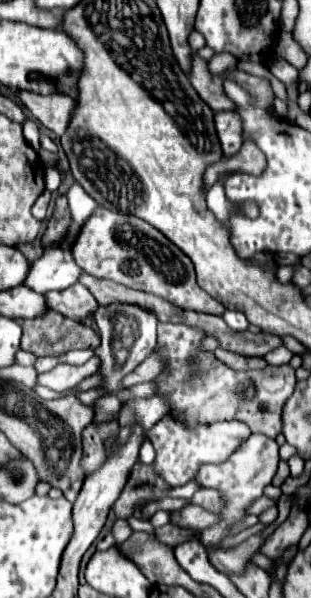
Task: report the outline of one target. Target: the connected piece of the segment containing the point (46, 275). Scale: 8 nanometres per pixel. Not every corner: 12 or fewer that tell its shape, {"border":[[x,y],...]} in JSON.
{"border":[[46,250],[34,260],[26,286],[46,294],[78,282],[72,252]]}

